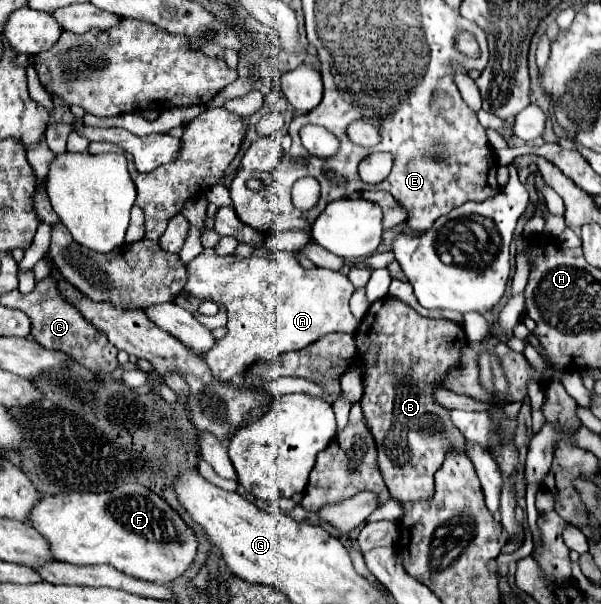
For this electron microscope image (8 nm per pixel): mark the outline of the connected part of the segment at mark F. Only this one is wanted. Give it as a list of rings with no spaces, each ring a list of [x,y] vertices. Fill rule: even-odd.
[[[123,484],[117,490],[103,494],[71,492],[61,496],[43,496],[31,508],[27,524],[41,532],[57,560],[71,564],[111,564],[133,578],[155,584],[173,582],[177,576],[181,576],[197,552],[197,538],[193,530],[185,526],[179,514],[165,500],[141,484]]]

